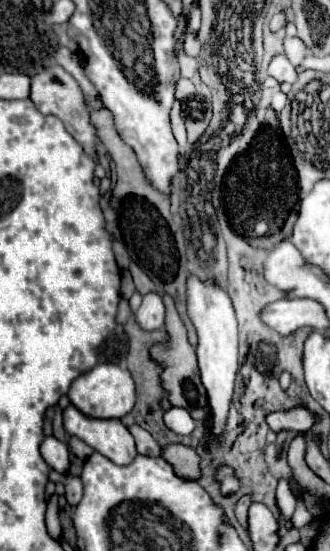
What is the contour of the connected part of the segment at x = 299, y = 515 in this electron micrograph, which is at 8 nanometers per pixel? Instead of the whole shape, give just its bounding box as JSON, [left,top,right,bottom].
[293,499,311,529]

